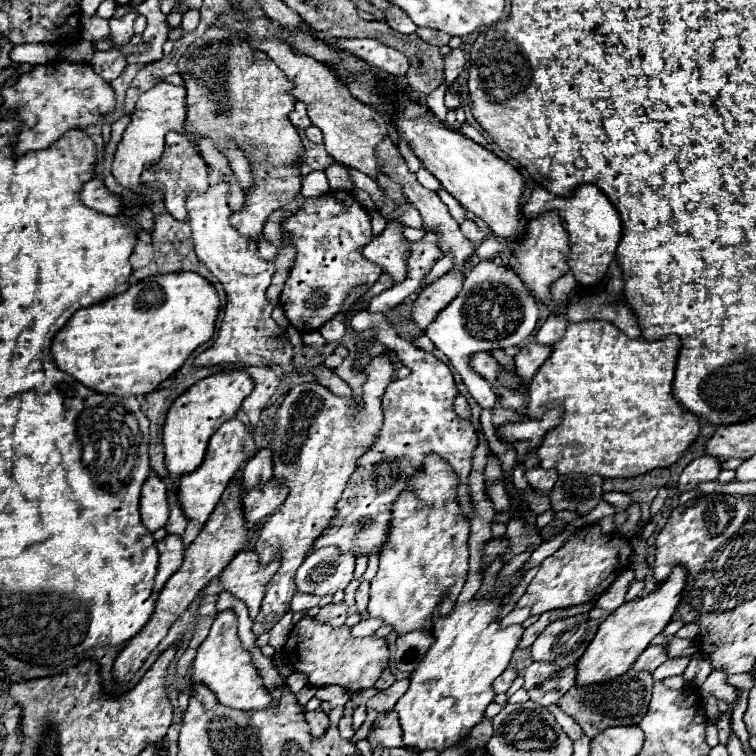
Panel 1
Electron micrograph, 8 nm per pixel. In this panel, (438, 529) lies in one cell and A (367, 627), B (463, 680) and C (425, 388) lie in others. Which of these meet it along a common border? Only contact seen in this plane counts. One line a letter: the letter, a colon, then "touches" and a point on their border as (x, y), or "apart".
A: touches (377, 617)
B: touches (440, 615)
C: touches (408, 484)

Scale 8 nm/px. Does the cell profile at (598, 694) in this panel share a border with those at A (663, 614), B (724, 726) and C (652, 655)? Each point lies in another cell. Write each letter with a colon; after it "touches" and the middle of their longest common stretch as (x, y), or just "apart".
A: touches (603, 681)
B: apart
C: touches (640, 671)

